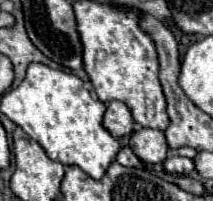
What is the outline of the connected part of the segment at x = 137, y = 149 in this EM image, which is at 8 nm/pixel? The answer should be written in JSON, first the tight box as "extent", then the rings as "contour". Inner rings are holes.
{"extent":[129,129,167,163],"contour":[[[141,129],[131,135],[129,147],[143,163],[163,163],[167,157],[167,141],[159,129]]]}

